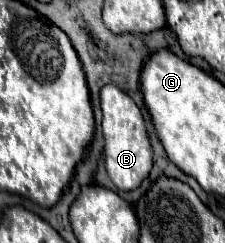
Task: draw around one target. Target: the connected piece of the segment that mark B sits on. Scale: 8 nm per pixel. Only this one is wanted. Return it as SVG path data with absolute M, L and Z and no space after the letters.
M106 84L100 90L102 106L102 132L104 132L104 166L110 180L118 190L134 190L152 168L152 148L146 134L144 118L136 102L114 84Z

